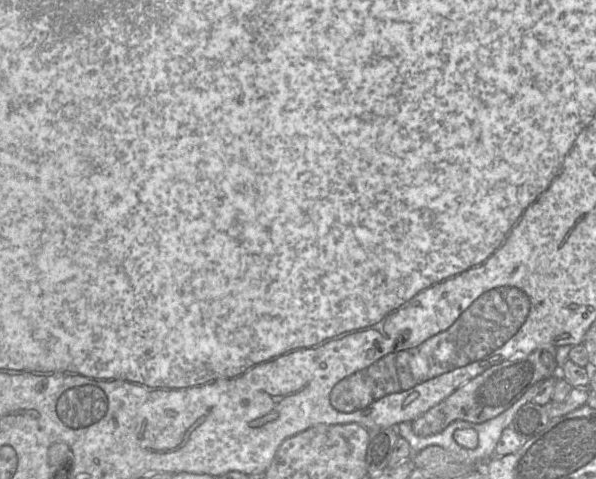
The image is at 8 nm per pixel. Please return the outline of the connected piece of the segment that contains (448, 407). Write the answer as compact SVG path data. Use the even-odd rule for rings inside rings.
M555 346L543 347L529 355L488 368L411 422L413 432L425 437L441 432L458 420L479 424L495 418L509 409L535 384L550 377L559 377L555 354Z

